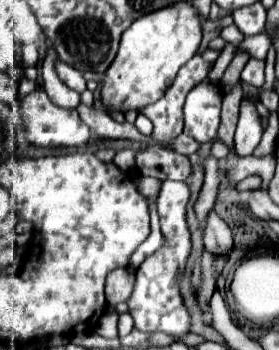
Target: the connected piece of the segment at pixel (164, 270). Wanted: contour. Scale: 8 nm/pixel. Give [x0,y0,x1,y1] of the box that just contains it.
[129,180,191,334]

